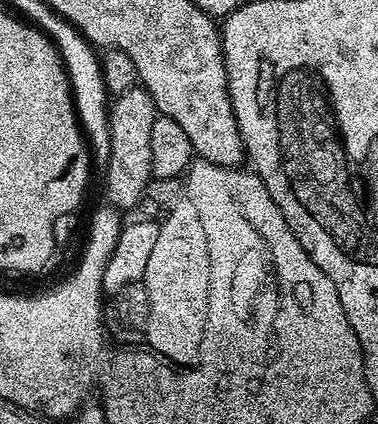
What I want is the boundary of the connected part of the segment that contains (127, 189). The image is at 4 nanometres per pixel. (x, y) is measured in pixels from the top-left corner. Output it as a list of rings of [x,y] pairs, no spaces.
[[[135,87],[117,94],[110,105],[110,161],[106,173],[105,200],[119,211],[137,206],[146,195],[146,184],[152,180],[152,123],[156,116],[154,100],[147,89]]]

